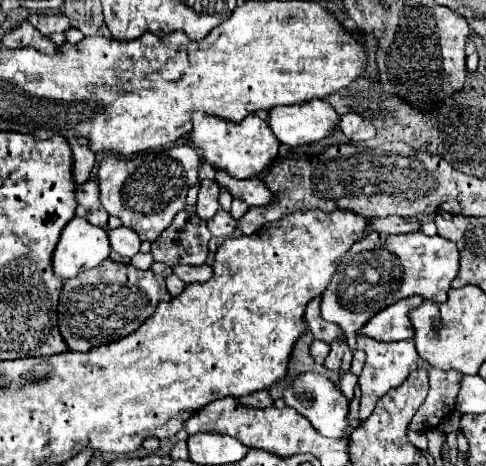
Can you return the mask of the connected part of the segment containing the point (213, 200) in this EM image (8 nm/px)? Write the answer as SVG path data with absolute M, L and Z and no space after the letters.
M210 179L202 181L200 191L198 191L198 201L194 205L194 211L196 211L196 215L200 219L208 221L220 209L220 205L218 205L218 193L220 193L220 189L218 189L216 181L210 181Z

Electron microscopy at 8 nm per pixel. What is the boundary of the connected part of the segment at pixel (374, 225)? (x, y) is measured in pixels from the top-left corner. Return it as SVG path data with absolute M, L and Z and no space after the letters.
M378 217L378 219L368 221L364 233L380 231L388 235L398 235L398 233L418 231L418 227L420 227L420 221L416 217Z

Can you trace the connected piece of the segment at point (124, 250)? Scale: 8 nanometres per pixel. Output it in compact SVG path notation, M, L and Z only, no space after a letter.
M118 227L118 229L108 229L108 239L112 251L116 251L120 257L132 257L140 251L140 239L132 229L128 227Z

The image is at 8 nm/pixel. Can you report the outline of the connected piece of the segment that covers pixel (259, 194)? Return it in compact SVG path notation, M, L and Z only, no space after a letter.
M216 171L216 181L218 181L220 185L228 187L230 193L232 193L236 199L246 201L250 207L270 203L270 201L268 201L268 199L270 199L270 189L268 189L264 183L260 183L258 179L256 179L256 181L238 181L238 179L228 177L226 173Z

